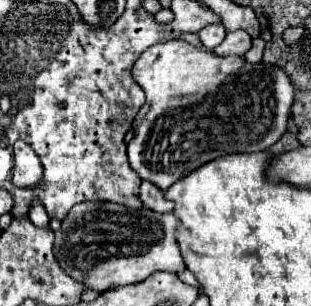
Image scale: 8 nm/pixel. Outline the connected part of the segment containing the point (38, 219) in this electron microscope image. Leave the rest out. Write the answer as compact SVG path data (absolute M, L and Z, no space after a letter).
M33 204L33 208L29 210L29 220L37 226L47 226L49 224L49 216L47 216L45 208L41 208L41 204Z

